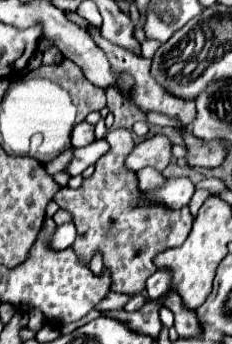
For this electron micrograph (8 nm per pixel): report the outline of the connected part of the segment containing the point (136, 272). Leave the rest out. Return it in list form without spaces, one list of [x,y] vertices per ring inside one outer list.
[[[111,129],[105,139],[111,149],[95,163],[95,173],[89,179],[83,179],[79,189],[59,189],[53,201],[73,215],[77,227],[73,249],[79,263],[89,265],[93,255],[99,251],[111,277],[111,291],[137,295],[143,291],[145,279],[155,271],[153,257],[169,247],[179,247],[191,231],[193,217],[189,207],[179,211],[167,211],[165,207],[131,207],[131,199],[139,195],[135,173],[123,171],[123,159],[133,147],[131,133],[127,129]]]

